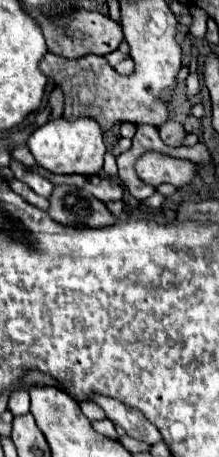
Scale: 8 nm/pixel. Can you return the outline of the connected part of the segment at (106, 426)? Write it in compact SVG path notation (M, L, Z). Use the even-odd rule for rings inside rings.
M109 419L93 421L91 425L93 425L101 435L107 435L107 437L111 437L111 439L119 439L119 435L117 435L117 431L115 431L115 425L113 425Z

